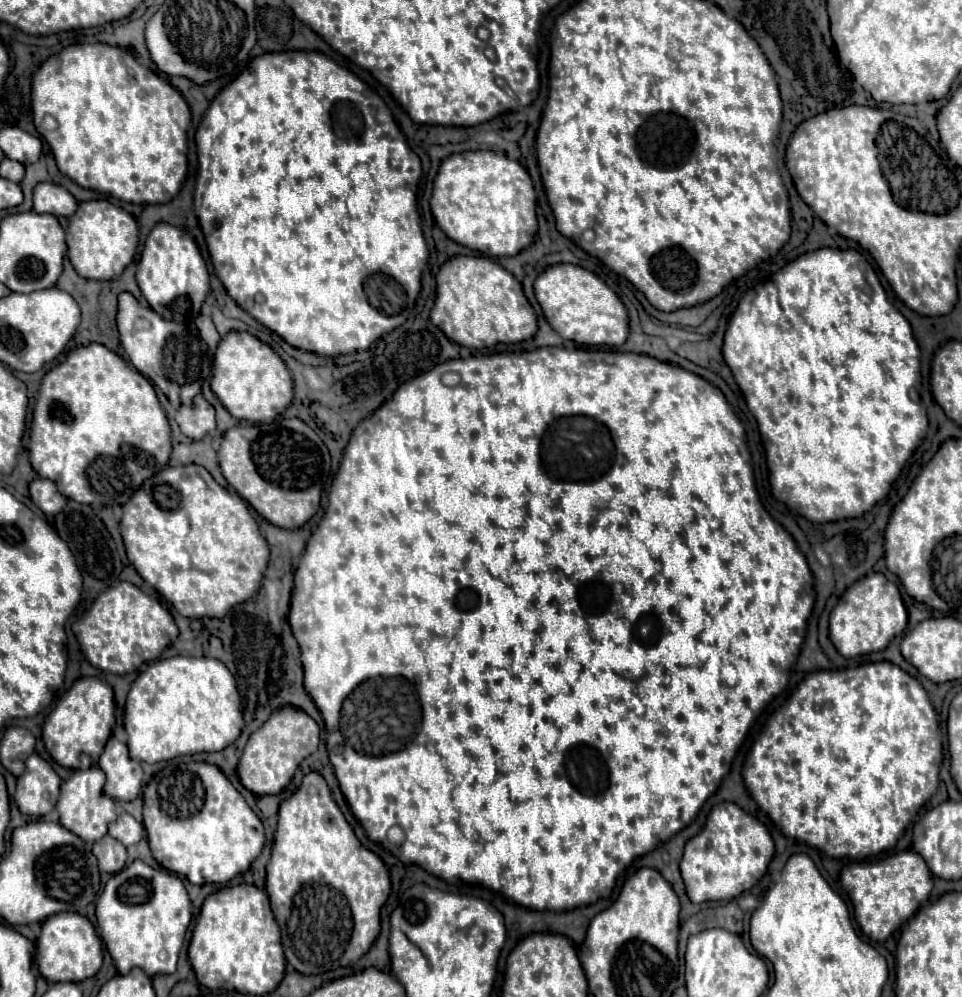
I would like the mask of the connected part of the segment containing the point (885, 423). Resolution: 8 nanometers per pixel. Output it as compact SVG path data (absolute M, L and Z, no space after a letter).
M821 247L817 251L805 253L795 261L787 263L781 271L777 271L769 281L753 287L745 293L727 325L725 331L725 345L723 345L725 363L731 367L733 377L739 389L745 395L749 411L755 415L759 423L761 441L765 445L767 467L769 467L769 481L771 493L775 499L791 507L793 511L801 513L813 523L827 523L847 517L861 517L869 511L879 499L883 499L891 487L891 483L899 477L905 461L911 457L915 447L923 441L927 431L926 410L923 407L919 394L913 387L919 377L919 347L913 339L913 331L909 321L889 303L883 285L875 269L869 261L855 249L831 249Z

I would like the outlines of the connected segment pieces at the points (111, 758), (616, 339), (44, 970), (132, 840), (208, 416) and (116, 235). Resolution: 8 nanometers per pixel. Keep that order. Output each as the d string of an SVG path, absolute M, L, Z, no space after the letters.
M111 737L101 753L99 767L107 775L105 793L115 801L131 801L139 795L143 783L143 769L137 759L131 759L125 743Z
M559 263L547 267L533 283L535 297L549 325L563 337L581 345L623 345L629 333L627 309L615 291L585 267Z
M65 911L59 915L51 915L37 939L37 963L39 971L49 981L83 981L93 977L103 963L103 943L93 927L93 923L75 911Z
M121 813L119 819L109 827L109 835L119 839L123 845L135 845L143 837L143 825L135 821L129 813Z
M197 395L193 399L193 407L181 407L177 411L177 423L183 435L191 439L203 439L215 429L215 409L203 395Z
M95 199L79 203L75 215L69 219L65 239L69 247L67 257L75 271L85 279L105 281L119 277L123 269L133 261L139 245L139 229L131 213L107 199Z

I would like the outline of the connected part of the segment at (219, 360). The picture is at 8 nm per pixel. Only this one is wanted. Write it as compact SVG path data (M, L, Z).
M231 331L221 339L215 353L211 389L233 417L251 423L269 423L283 413L293 399L293 379L283 359L247 331Z

